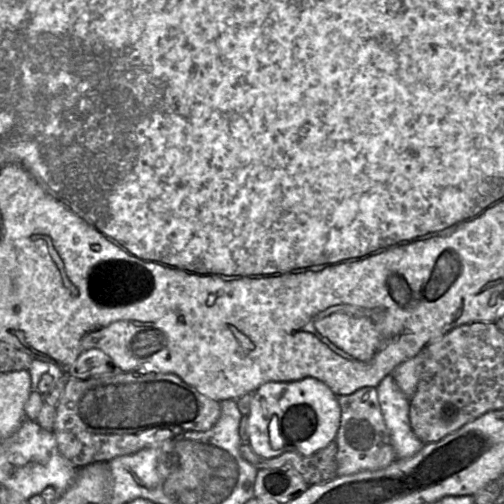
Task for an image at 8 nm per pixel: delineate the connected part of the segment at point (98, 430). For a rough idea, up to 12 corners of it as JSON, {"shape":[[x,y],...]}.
{"shape":[[170,373],[67,378],[53,428],[76,468],[211,429]]}

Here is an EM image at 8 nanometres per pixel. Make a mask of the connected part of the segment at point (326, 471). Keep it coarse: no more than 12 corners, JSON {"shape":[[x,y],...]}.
{"shape":[[249,443],[240,453],[257,470],[294,469],[310,486],[337,477],[335,459],[284,453],[263,458]]}

